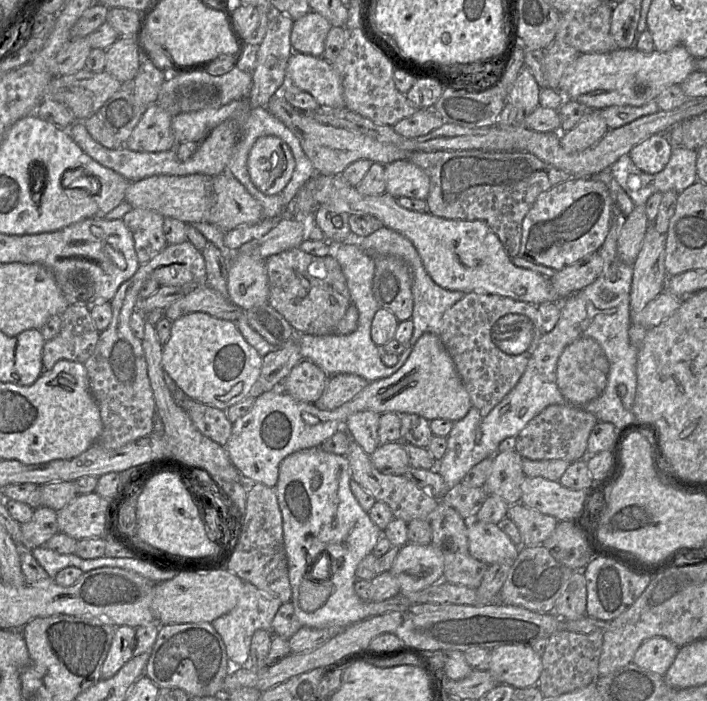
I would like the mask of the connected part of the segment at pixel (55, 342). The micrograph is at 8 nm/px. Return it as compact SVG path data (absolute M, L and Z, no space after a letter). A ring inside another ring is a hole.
M69 305L60 317L59 333L44 343L42 373L50 371L60 359L84 364L99 339L100 332L94 325L91 305Z

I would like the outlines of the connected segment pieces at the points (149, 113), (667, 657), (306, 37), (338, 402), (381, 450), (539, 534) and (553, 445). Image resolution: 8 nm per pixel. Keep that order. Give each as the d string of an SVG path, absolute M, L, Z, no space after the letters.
M154 103L146 108L124 146L136 152L163 152L175 149L177 144L171 129L171 116Z
M655 636L640 645L632 662L643 669L664 675L673 664L679 648L668 639Z
M312 10L294 20L290 35L293 53L323 57L331 27L327 19Z
M355 374L331 376L321 397L314 404L320 410L337 409L360 393L368 383Z
M402 440L379 445L369 457L373 466L383 474L404 475L411 468Z
M521 502L510 505L506 517L516 524L522 538L522 546L526 547L542 545L559 522L554 517L529 508Z
M550 405L533 418L516 437L515 450L529 460L580 460L587 452L589 435L598 423L589 412L562 405Z

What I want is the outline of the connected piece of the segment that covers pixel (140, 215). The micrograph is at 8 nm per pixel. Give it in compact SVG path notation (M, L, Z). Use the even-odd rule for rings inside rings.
M134 208L122 218L133 236L140 265L152 260L168 245L164 219L160 213L143 208Z

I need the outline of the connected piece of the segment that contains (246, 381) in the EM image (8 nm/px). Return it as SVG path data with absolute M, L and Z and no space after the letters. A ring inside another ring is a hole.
M204 312L186 314L172 322L171 334L162 345L162 368L189 398L220 410L246 398L256 383L263 357L243 337L236 323Z

